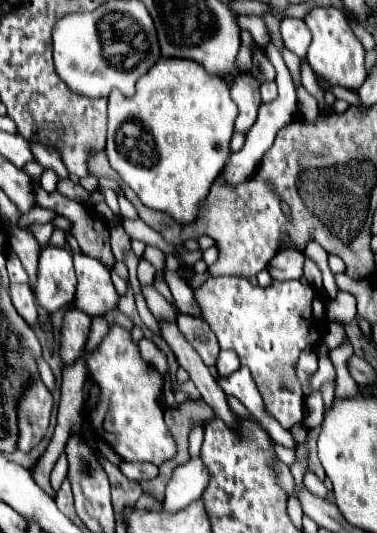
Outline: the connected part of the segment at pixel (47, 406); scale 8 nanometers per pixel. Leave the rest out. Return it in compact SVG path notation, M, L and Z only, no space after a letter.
M41 381L31 385L19 401L19 449L29 453L37 447L49 427L53 397Z

